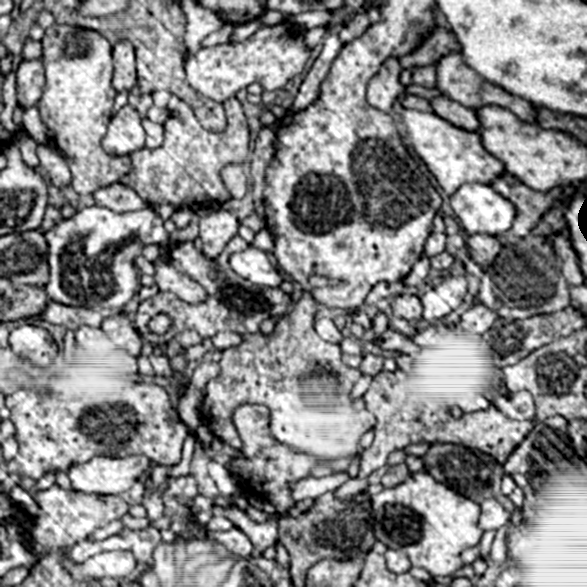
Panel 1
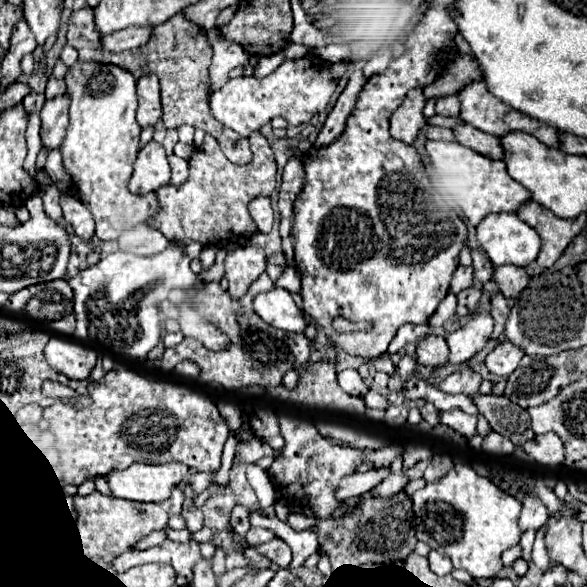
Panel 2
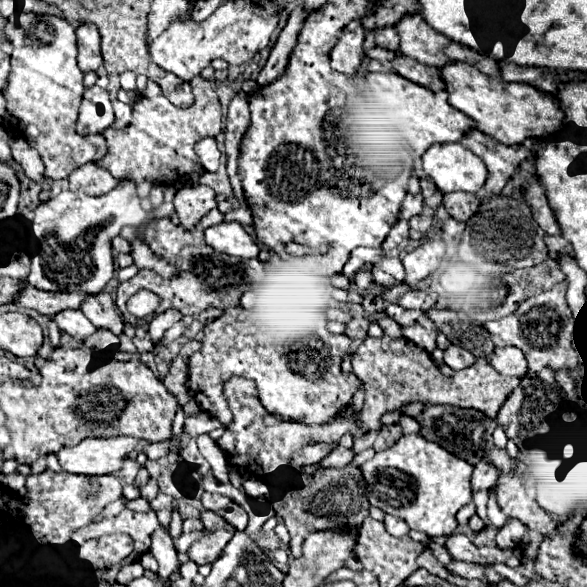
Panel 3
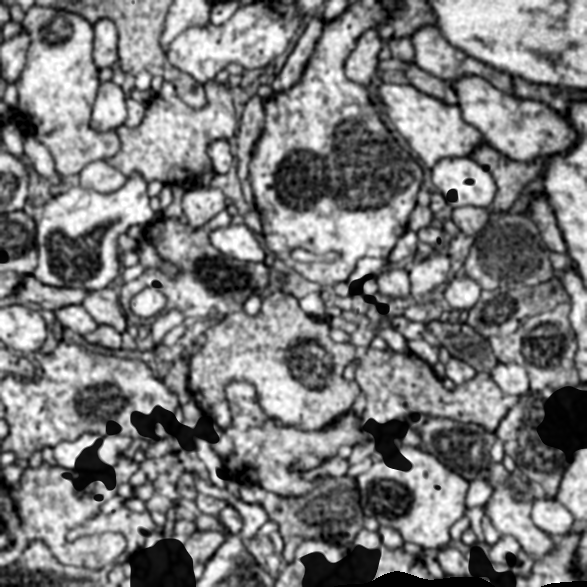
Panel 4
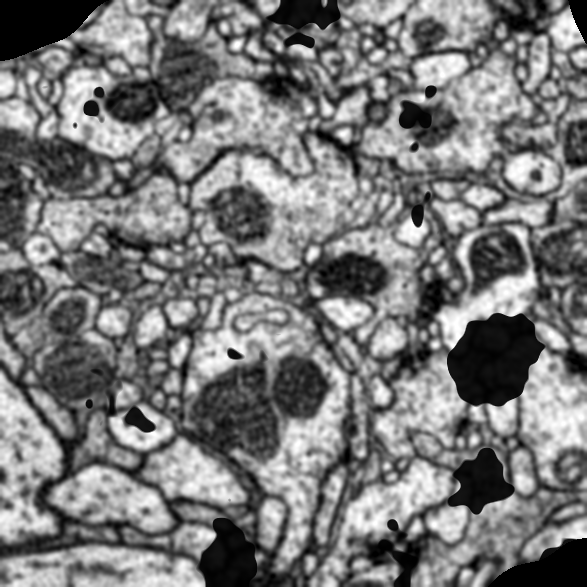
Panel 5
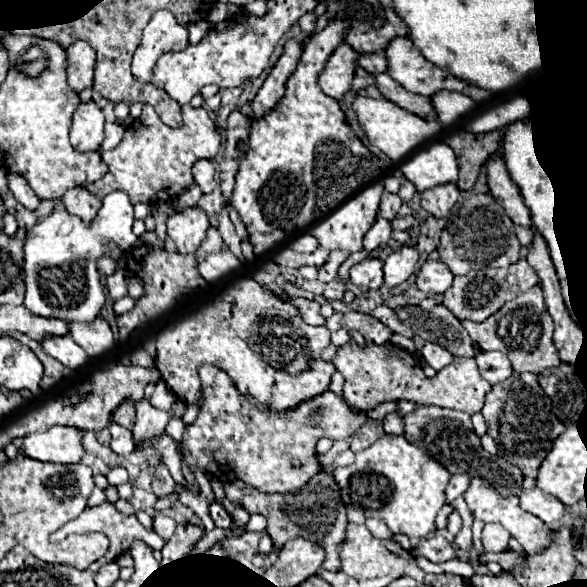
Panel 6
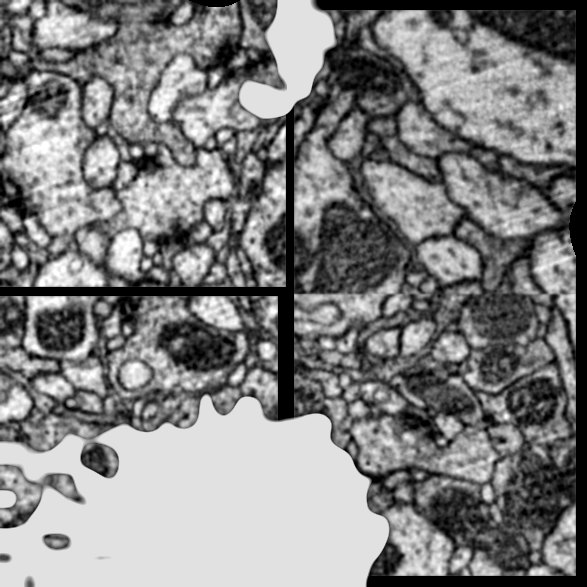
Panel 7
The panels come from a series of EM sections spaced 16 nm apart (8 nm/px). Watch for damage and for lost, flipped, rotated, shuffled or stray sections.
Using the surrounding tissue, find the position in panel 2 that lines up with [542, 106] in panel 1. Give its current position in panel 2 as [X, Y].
[568, 132]

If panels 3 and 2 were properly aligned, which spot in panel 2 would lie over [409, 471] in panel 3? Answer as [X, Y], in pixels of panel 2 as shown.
[457, 505]

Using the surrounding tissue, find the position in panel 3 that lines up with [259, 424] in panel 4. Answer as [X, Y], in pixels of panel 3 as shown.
[260, 419]

